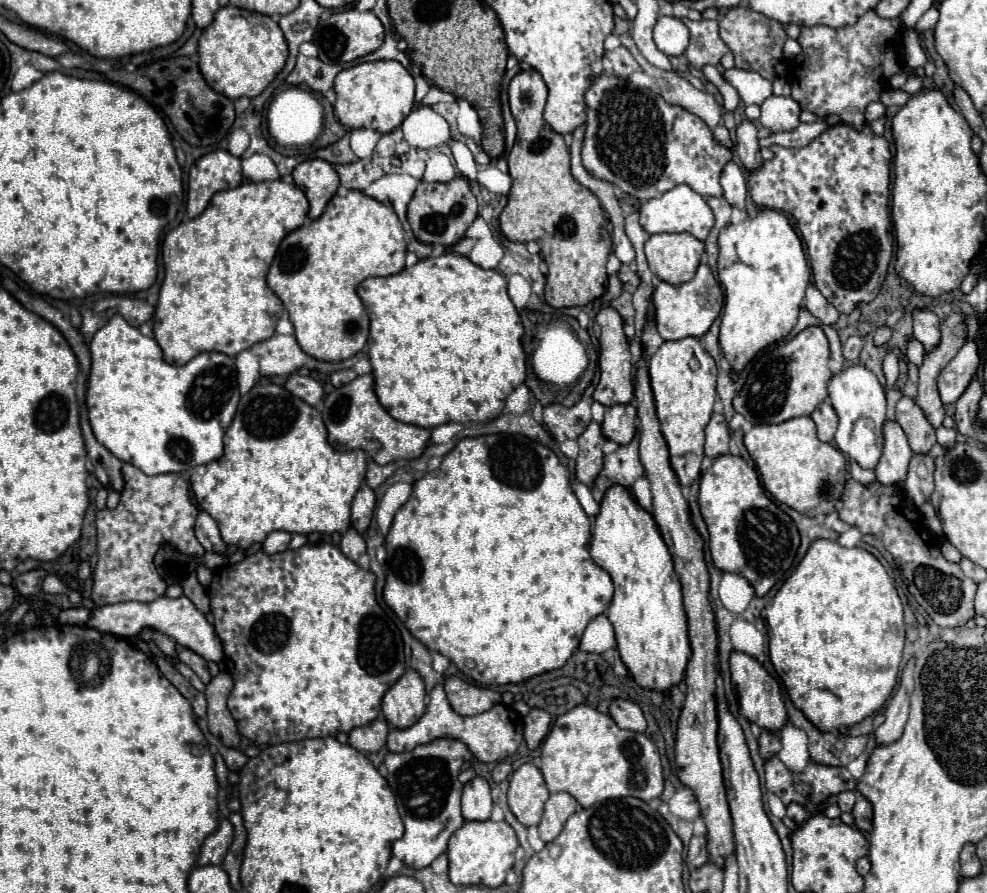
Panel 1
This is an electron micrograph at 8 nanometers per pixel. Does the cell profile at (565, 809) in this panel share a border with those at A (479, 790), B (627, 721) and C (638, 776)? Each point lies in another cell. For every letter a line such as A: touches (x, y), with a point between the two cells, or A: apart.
A: apart
B: apart
C: touches (569, 794)

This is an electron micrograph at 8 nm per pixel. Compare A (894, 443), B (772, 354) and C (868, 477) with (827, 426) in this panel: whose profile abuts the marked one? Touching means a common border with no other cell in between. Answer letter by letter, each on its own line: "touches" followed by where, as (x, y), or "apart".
A: apart
B: touches (817, 405)
C: apart

